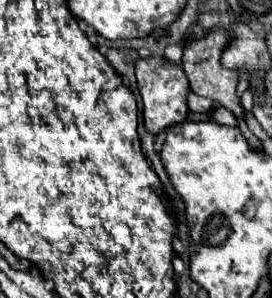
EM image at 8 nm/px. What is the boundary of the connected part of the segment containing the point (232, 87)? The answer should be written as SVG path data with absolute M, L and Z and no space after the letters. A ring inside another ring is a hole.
M209 29L209 33L203 37L203 39L193 39L193 41L187 41L185 45L185 55L183 55L183 71L189 79L189 85L191 85L191 91L201 95L201 97L207 97L219 105L223 105L225 109L229 109L235 117L243 117L245 109L241 105L241 99L237 97L237 81L239 81L239 73L233 73L233 69L225 69L221 65L221 53L223 49L227 49L229 45L229 31L225 29Z

